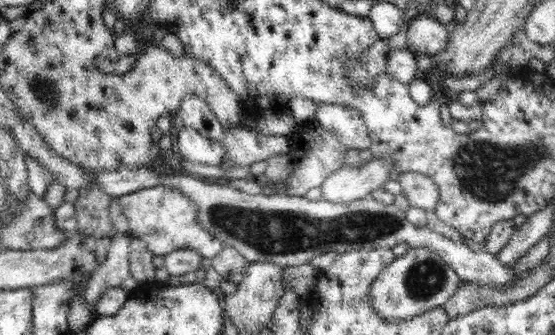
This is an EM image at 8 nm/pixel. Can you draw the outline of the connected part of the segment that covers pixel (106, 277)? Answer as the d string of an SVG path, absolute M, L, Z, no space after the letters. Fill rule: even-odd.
M113 233L110 238L111 246L107 259L94 270L84 293L86 304L92 310L92 314L95 312L97 300L103 298L103 292L107 292L107 288L123 288L131 295L141 285L131 275L129 267L130 243L134 237Z

